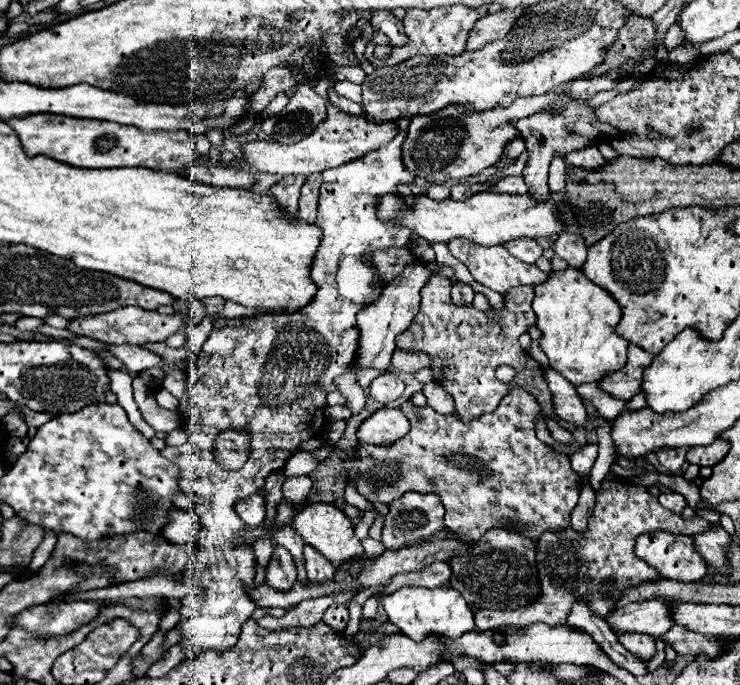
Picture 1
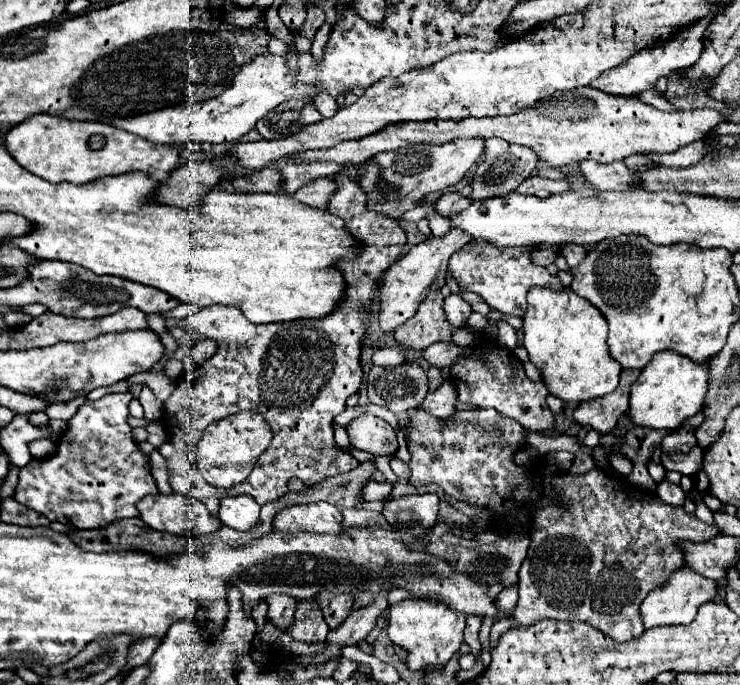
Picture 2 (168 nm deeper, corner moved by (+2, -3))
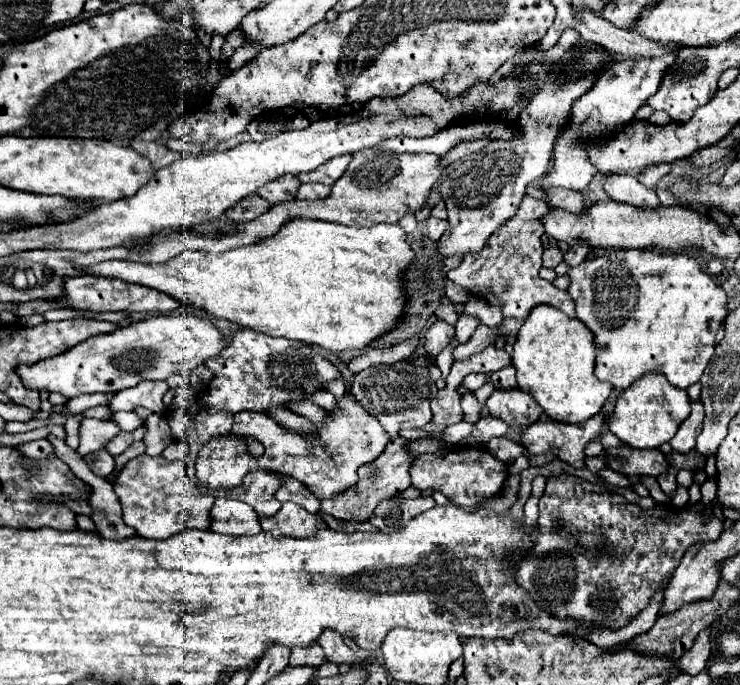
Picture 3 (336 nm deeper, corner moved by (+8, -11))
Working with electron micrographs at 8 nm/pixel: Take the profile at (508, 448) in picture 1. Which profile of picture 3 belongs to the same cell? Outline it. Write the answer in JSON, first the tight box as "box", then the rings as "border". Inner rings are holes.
{"box":[409,446,507,506],"border":[[[473,446],[455,448],[445,456],[421,454],[413,462],[413,468],[409,470],[413,488],[439,490],[457,506],[475,506],[497,496],[501,492],[501,486],[505,484],[505,472],[507,472],[505,462],[497,460],[487,448],[473,448]]]}

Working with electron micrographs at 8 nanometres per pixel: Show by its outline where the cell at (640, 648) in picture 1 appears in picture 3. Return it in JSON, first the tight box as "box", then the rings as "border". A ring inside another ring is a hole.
{"box":[517,474,723,630],"border":[[[559,474],[549,476],[545,492],[539,500],[539,528],[535,546],[517,566],[517,584],[529,592],[529,598],[559,620],[575,620],[583,626],[599,626],[605,630],[621,630],[627,626],[651,600],[651,596],[669,580],[681,562],[681,556],[689,546],[697,542],[715,542],[723,532],[723,522],[715,516],[709,520],[699,516],[695,508],[659,506],[643,510],[637,504],[627,502],[615,492],[597,492],[597,488],[585,478]],[[577,532],[599,532],[599,546],[583,548]]]}

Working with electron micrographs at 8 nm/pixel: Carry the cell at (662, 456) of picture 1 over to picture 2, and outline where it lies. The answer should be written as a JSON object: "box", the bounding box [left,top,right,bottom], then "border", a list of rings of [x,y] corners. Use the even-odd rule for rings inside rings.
{"box":[663,424,695,452],"border":[[[689,424],[677,428],[675,432],[671,432],[663,438],[665,452],[673,452],[673,450],[689,452],[693,446],[695,446],[695,426],[689,426]]]}

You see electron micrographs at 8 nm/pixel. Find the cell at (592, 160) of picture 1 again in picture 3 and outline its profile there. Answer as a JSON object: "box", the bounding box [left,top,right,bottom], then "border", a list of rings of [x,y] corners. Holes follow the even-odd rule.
{"box":[603,174,659,208],"border":[[[609,174],[603,178],[603,190],[607,196],[615,202],[639,206],[639,208],[655,208],[659,204],[659,198],[653,190],[639,184],[633,176],[627,174]]]}

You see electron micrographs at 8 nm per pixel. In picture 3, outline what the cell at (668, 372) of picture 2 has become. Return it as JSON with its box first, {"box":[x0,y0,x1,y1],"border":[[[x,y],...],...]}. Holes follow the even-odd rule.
{"box":[609,372,691,448],"border":[[[649,372],[649,376],[641,376],[637,384],[631,384],[621,392],[617,404],[609,416],[609,430],[633,448],[657,448],[673,438],[681,422],[689,416],[691,402],[687,392],[681,388],[673,388],[665,376],[657,372]]]}

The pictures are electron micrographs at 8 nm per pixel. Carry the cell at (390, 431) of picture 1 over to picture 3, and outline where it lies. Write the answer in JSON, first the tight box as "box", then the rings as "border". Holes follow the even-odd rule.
{"box":[235,396,389,500],"border":[[[349,396],[339,400],[339,410],[333,412],[333,420],[329,424],[325,424],[325,426],[316,427],[312,435],[284,427],[273,420],[273,418],[269,418],[265,414],[257,414],[257,412],[239,412],[235,416],[235,428],[237,428],[237,432],[241,436],[253,436],[255,440],[259,440],[265,446],[263,456],[259,456],[259,468],[297,478],[319,500],[333,498],[335,494],[339,494],[345,488],[353,486],[357,482],[357,468],[367,464],[369,460],[375,460],[385,450],[385,444],[389,442],[389,434],[383,430],[383,426],[377,422],[377,418],[373,418],[361,404],[357,404]]]}

